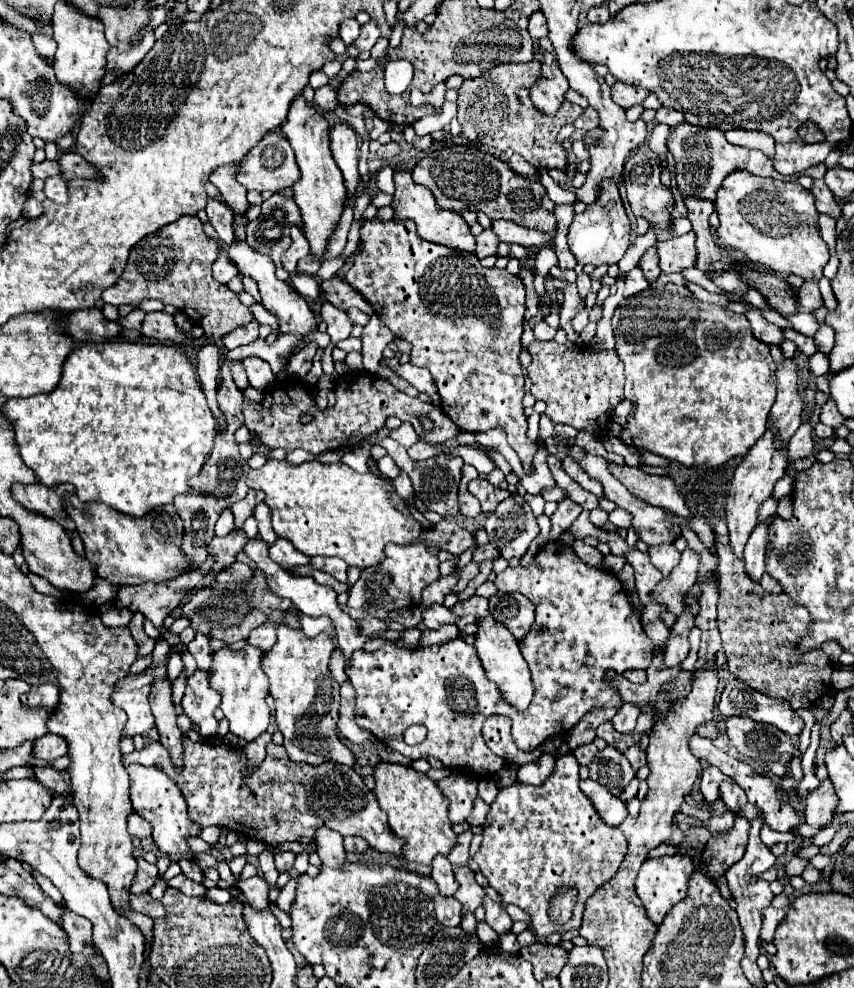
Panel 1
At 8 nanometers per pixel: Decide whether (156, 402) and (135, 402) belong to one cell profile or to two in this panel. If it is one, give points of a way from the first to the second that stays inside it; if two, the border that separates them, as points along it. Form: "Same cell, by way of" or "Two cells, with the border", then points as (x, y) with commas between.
Same cell, by way of (139, 395)

